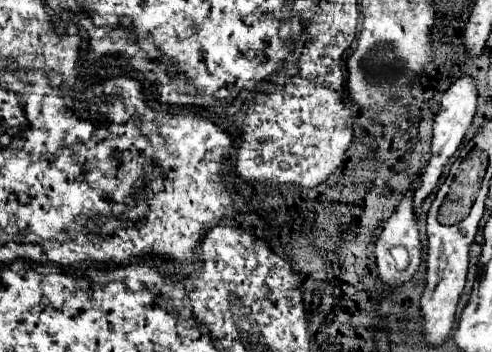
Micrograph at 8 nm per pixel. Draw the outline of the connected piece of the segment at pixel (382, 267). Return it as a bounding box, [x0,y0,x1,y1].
[375,175,421,287]

